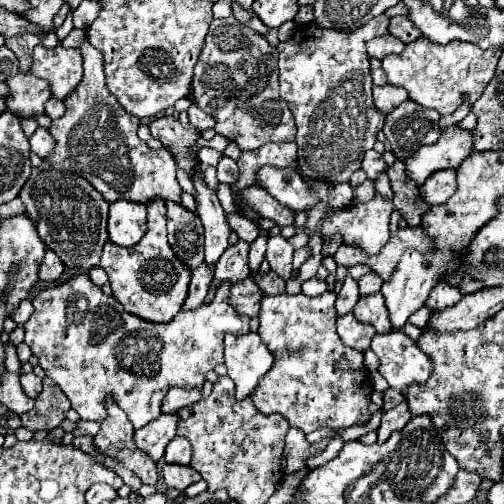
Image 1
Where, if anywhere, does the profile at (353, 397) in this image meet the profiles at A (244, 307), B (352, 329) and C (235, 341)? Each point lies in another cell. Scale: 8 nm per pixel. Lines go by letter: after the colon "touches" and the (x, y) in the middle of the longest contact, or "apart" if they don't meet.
A: touches (259, 305)
B: touches (342, 339)
C: touches (272, 363)

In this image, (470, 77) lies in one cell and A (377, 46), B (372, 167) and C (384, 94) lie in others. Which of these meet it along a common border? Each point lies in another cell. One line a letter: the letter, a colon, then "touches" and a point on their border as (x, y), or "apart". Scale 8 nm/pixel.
A: touches (395, 53)
B: apart
C: touches (401, 87)

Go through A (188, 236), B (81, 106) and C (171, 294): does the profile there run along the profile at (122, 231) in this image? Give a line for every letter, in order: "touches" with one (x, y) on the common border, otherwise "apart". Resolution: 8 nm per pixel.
A: apart
B: touches (128, 201)
C: touches (142, 235)

